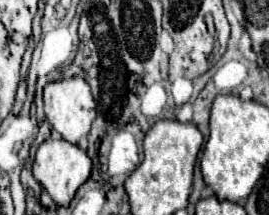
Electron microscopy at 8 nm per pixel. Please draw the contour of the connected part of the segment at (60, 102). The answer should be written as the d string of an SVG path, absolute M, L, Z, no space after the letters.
M65 79L49 83L43 91L45 115L65 141L77 145L89 135L91 123L95 119L95 101L91 97L89 85L79 79Z

